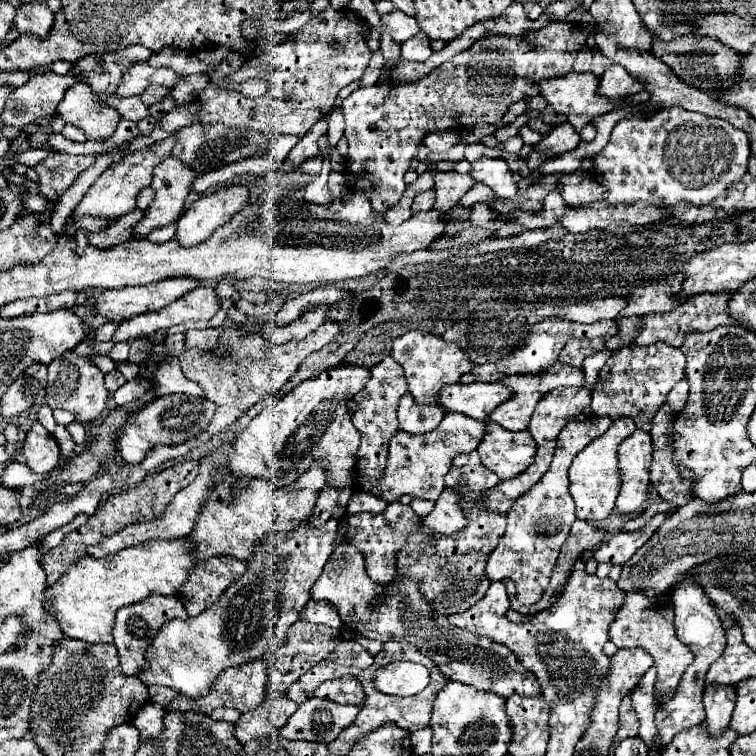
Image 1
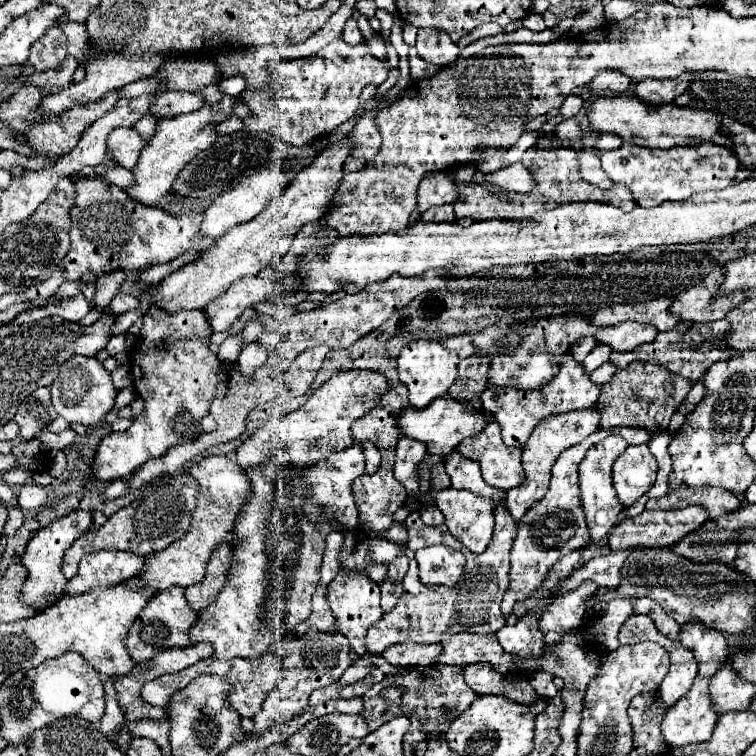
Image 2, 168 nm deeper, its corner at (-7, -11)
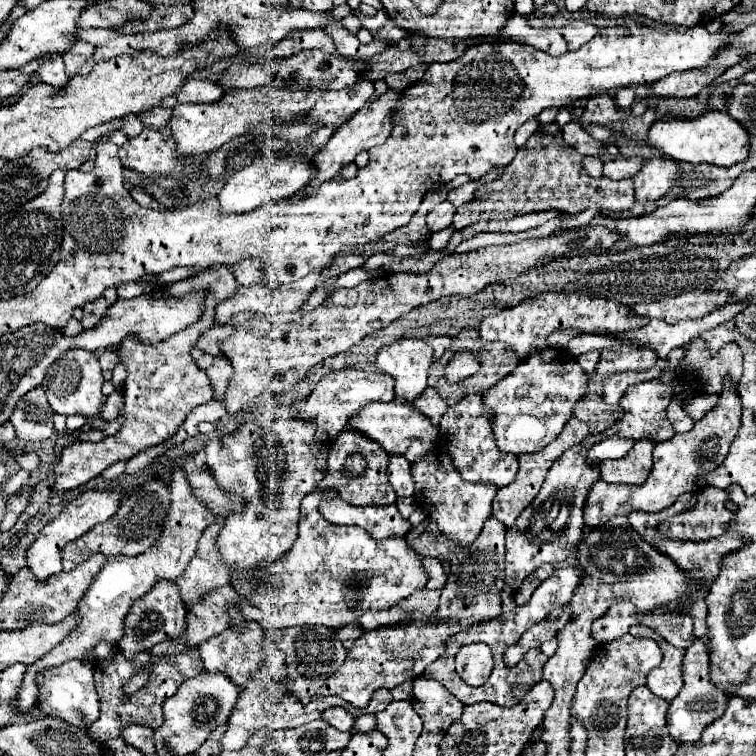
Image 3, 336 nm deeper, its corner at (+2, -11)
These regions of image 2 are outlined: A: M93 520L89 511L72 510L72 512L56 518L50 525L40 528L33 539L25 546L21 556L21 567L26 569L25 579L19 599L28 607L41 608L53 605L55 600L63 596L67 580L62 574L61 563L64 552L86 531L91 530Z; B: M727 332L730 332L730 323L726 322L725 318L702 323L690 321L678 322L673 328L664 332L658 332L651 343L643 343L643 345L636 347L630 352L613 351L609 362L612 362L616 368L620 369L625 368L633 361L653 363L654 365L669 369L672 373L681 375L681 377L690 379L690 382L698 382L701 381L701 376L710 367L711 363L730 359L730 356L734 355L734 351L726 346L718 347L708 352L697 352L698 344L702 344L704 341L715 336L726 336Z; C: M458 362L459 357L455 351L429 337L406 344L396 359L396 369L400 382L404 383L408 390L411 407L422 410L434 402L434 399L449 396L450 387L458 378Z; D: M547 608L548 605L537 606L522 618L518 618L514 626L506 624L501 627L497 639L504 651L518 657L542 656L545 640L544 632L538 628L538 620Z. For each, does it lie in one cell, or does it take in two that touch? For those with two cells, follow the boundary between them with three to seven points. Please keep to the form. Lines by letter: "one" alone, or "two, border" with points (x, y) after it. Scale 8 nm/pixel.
A: one
B: one
C: one
D: one

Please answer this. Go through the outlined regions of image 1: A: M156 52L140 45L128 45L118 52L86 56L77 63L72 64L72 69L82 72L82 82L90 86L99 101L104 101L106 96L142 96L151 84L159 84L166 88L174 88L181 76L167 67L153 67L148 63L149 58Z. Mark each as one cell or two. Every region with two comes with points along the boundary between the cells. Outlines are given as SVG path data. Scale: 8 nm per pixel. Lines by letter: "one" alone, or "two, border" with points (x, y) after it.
A: two, border (147, 62), (133, 63), (126, 70), (114, 91), (116, 95)

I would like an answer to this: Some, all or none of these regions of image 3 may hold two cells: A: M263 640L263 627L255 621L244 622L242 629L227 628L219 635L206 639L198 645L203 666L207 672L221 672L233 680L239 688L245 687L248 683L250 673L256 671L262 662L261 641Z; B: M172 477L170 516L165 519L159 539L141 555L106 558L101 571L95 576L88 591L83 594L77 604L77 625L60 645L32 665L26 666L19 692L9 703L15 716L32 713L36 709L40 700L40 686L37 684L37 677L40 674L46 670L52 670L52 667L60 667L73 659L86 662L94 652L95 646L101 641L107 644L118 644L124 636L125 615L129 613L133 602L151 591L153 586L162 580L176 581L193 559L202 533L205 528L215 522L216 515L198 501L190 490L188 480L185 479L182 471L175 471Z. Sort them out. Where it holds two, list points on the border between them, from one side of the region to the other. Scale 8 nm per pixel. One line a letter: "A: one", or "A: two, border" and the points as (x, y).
A: one
B: one

